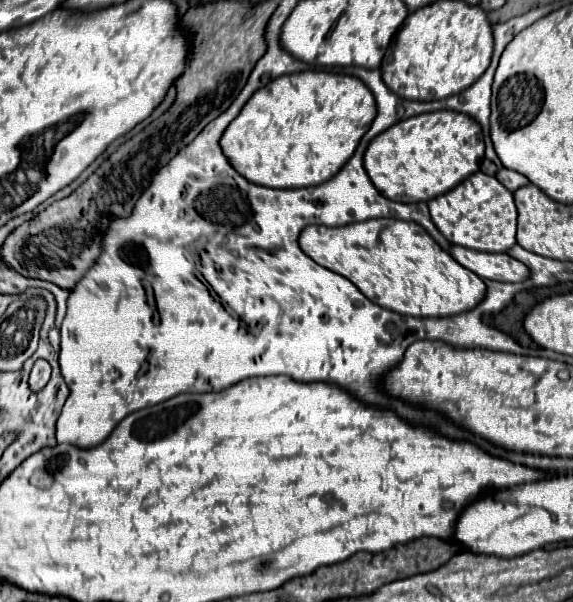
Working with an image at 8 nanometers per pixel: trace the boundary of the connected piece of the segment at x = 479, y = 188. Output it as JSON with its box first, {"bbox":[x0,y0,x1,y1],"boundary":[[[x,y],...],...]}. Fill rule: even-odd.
{"bbox":[427,171,517,253],"boundary":[[[477,171],[455,189],[431,199],[427,205],[435,227],[453,245],[489,253],[505,253],[515,245],[517,209],[513,203],[513,193],[491,175]]]}

